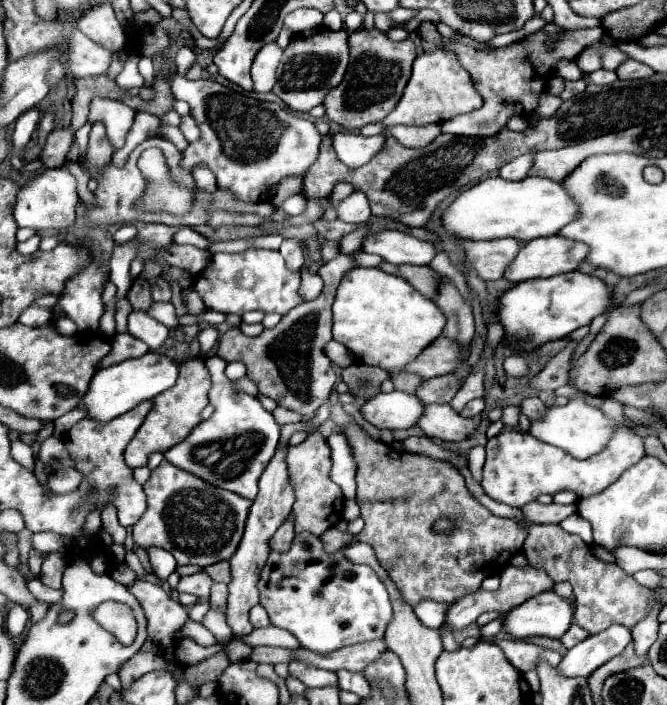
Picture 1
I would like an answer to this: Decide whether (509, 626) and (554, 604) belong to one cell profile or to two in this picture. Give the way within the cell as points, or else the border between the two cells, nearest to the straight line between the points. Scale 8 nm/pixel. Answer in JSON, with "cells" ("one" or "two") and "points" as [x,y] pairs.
{"cells":"one","points":[[535,614],[554,605]]}

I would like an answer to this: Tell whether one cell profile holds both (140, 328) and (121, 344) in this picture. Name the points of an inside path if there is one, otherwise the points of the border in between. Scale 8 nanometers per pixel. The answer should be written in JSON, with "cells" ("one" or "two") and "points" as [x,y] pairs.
{"cells":"two","points":[[127,332],[133,338],[143,341],[146,345],[148,345],[150,349]]}

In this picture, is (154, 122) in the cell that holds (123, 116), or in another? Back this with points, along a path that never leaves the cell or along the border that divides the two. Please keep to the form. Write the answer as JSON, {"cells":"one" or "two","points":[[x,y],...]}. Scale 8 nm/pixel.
{"cells":"two","points":[[117,150],[121,149],[124,146],[126,135],[128,134],[130,127],[132,127],[132,125],[134,124],[134,119],[136,118],[137,112]]}

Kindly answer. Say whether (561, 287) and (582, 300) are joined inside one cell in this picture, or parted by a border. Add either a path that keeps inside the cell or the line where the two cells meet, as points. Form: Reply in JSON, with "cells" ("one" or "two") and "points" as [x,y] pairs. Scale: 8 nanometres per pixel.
{"cells":"one","points":[[572,295]]}

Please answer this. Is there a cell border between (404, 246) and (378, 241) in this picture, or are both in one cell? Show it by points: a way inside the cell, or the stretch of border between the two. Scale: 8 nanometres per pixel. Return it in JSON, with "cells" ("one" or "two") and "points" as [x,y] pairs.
{"cells":"one","points":[[390,244]]}

